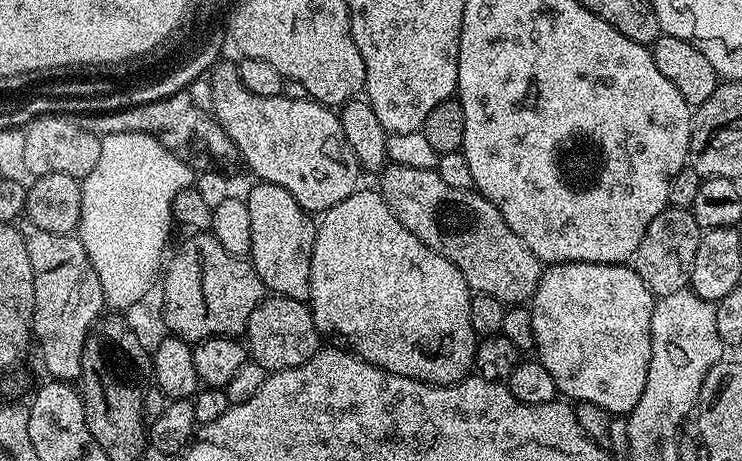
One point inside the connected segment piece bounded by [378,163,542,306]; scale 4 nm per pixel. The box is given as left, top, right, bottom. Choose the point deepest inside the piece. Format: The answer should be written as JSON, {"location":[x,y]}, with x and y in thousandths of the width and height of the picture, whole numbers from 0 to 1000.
{"location":[623,488]}

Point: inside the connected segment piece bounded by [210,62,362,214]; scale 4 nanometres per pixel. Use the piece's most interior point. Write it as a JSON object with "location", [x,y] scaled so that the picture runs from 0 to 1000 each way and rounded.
{"location":[402,312]}

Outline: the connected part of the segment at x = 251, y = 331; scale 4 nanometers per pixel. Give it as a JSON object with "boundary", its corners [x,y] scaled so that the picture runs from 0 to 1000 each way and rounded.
{"boundary":[[[363,640],[350,653],[332,714],[336,774],[364,811],[400,798],[412,787],[434,753],[434,731],[420,688],[420,670],[411,653]]]}

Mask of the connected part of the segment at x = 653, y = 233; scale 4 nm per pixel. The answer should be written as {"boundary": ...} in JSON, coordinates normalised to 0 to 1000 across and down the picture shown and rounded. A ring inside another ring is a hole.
{"boundary":[[[902,447],[887,464],[887,473],[881,473],[881,482],[876,482],[871,508],[865,508],[865,525],[860,525],[860,542],[852,553],[849,573],[856,581],[860,603],[871,612],[880,644],[902,642],[929,623],[935,551],[941,551],[945,510],[943,484],[933,458],[925,451]]]}

